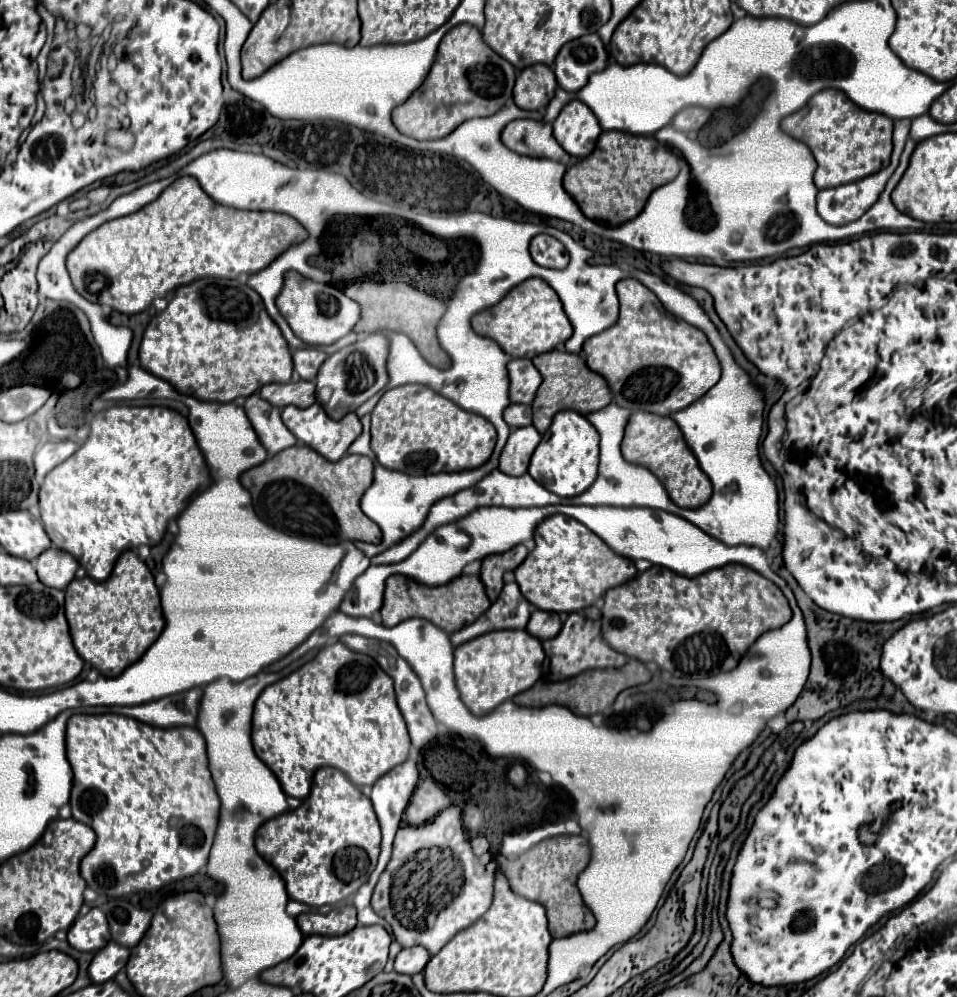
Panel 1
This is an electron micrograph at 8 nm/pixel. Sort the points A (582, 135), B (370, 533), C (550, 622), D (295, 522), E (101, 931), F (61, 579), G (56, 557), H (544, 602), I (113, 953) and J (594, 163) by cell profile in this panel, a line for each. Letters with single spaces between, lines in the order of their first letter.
A
B D
C
E
F G
H
I
J

